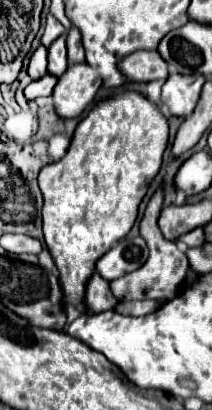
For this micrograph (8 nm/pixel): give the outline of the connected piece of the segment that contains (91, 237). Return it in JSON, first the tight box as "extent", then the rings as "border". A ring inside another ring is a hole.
{"extent":[41,91,169,311],"border":[[[121,91],[97,101],[79,121],[65,157],[41,169],[43,233],[61,273],[65,303],[85,311],[83,293],[95,261],[131,231],[139,203],[161,169],[167,143],[169,123],[159,105],[139,91]]]}

